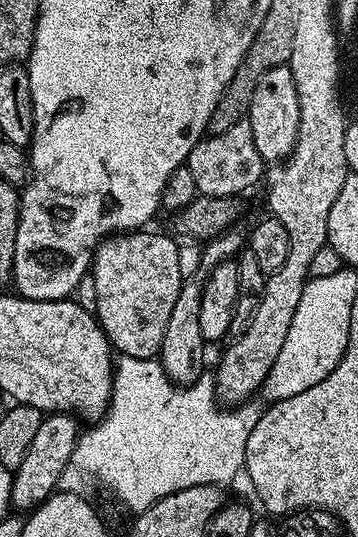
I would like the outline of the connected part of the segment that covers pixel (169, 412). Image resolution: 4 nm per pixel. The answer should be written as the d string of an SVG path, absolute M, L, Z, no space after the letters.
M120 356L114 362L115 378L113 379L114 388L111 389L111 402L107 408L107 416L90 426L91 429L80 436L79 442L75 445L75 450L71 456L71 462L65 467L63 479L61 482L64 490L72 493L82 494L83 484L86 481L100 481L105 488L111 489L111 493L119 501L124 501L129 508L134 511L142 511L151 508L153 503L157 503L161 499L165 499L165 495L173 495L177 491L181 491L185 487L201 487L202 485L226 486L226 481L231 481L235 476L240 476L241 470L244 468L243 460L245 459L245 447L249 439L249 431L253 431L253 427L257 423L261 412L260 406L251 405L252 403L244 403L238 407L224 407L219 398L215 395L215 378L211 375L199 377L192 385L186 387L177 387L175 382L167 378L167 373L163 369L163 362L155 357L146 357L145 359L137 359L136 357Z

